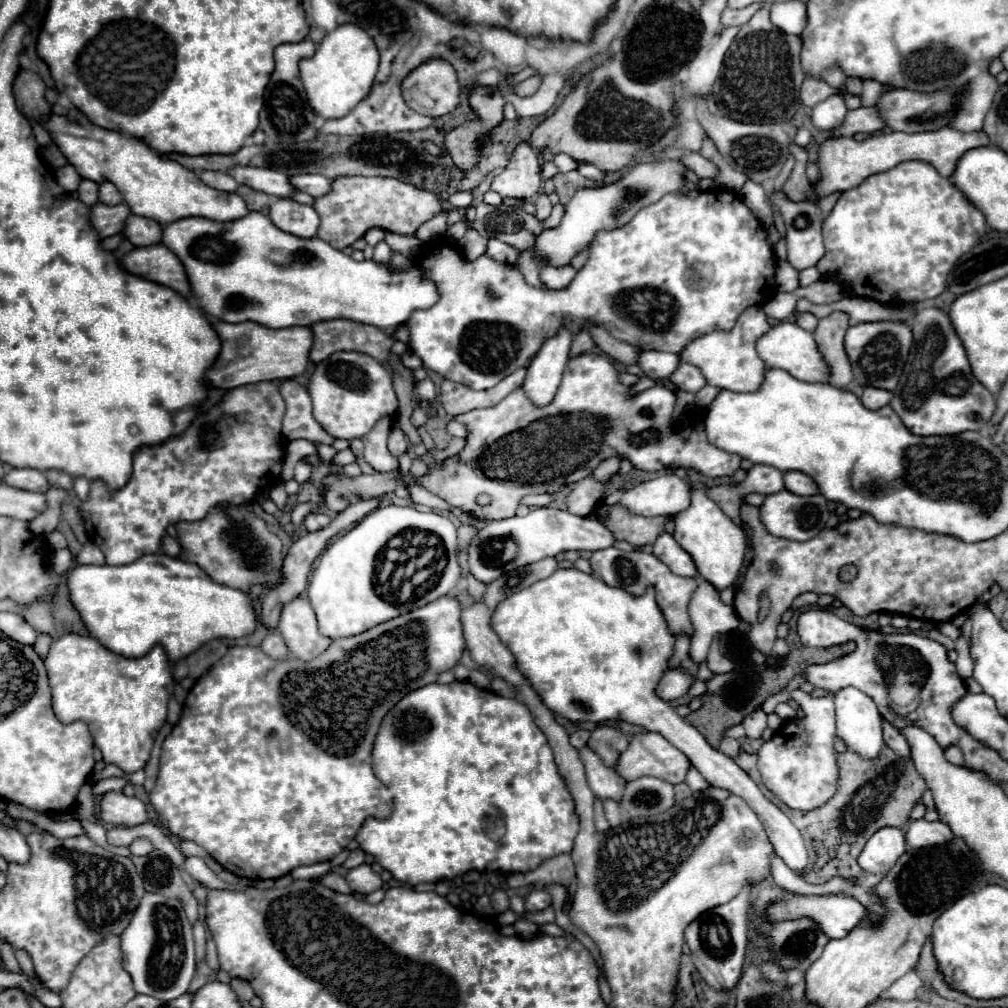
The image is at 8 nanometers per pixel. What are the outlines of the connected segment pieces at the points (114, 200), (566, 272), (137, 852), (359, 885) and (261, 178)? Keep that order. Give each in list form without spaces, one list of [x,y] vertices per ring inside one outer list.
[[[101,182],[99,184],[99,202],[107,204],[107,206],[117,206],[117,204],[123,202],[123,198],[111,182]]]
[[[565,266],[565,268],[543,268],[541,270],[541,282],[551,288],[551,290],[559,290],[565,288],[569,284],[569,280],[573,280],[573,276],[577,274],[577,270],[573,266]]]
[[[135,840],[131,846],[129,846],[131,854],[133,856],[147,856],[151,850],[153,850],[153,844],[149,840]]]
[[[361,864],[361,866],[353,868],[353,870],[349,870],[345,880],[347,880],[349,888],[353,892],[359,892],[359,894],[371,894],[371,892],[383,888],[383,880],[379,878],[379,874],[375,874],[371,870],[369,864]]]
[[[235,166],[229,170],[229,174],[239,184],[249,184],[251,188],[257,188],[269,196],[285,198],[295,192],[295,186],[291,184],[291,176],[285,172],[269,170],[269,168],[251,168],[251,166]]]

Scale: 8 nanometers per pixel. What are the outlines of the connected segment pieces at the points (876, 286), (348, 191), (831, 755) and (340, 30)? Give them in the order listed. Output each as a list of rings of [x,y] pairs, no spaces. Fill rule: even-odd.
[[[903,162],[899,166],[895,166],[893,170],[887,170],[887,172],[881,172],[881,174],[873,174],[869,176],[867,180],[863,180],[863,184],[859,184],[857,188],[851,188],[847,192],[841,194],[841,198],[837,200],[833,212],[825,218],[823,222],[823,240],[825,240],[825,256],[821,258],[821,264],[817,264],[817,268],[821,268],[821,272],[825,272],[827,276],[829,274],[835,274],[841,282],[845,282],[851,290],[851,294],[855,296],[865,296],[865,298],[875,298],[883,304],[901,304],[901,302],[923,302],[923,300],[929,300],[929,298],[935,298],[939,296],[943,290],[945,290],[945,282],[947,282],[947,274],[949,274],[949,268],[953,268],[953,264],[965,254],[969,252],[969,248],[973,248],[981,236],[985,234],[987,230],[987,220],[983,216],[983,212],[949,180],[949,178],[943,178],[929,162]]]
[[[343,176],[333,182],[333,192],[315,200],[317,214],[321,216],[321,228],[317,236],[337,250],[351,246],[371,228],[381,228],[395,234],[415,234],[417,228],[443,212],[437,194],[419,190],[407,182],[395,178],[365,178]]]
[[[799,688],[789,694],[797,704],[801,704],[801,710],[805,712],[805,718],[791,720],[783,724],[775,736],[761,746],[757,752],[757,766],[761,772],[761,778],[765,786],[783,800],[789,808],[795,810],[813,810],[825,804],[829,796],[835,792],[837,784],[837,762],[835,762],[835,750],[833,750],[833,738],[835,738],[835,704],[833,698],[813,698],[807,692],[801,692]],[[785,750],[793,750],[797,756],[797,766],[785,766]]]
[[[347,22],[329,32],[317,44],[317,52],[299,62],[299,68],[313,110],[323,118],[341,118],[367,98],[379,68],[379,52],[373,38],[363,28]]]

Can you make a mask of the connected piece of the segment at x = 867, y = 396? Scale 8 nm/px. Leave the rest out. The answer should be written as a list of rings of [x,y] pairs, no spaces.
[[[867,386],[863,390],[863,404],[865,408],[869,410],[877,410],[877,408],[883,408],[891,402],[893,398],[893,392],[889,390],[881,390],[881,388],[873,388],[873,386]]]

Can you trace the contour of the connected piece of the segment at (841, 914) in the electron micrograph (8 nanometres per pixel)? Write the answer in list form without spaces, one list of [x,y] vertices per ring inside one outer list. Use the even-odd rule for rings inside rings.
[[[827,894],[827,896],[793,896],[791,900],[785,902],[777,902],[767,910],[767,916],[777,922],[777,920],[789,920],[793,916],[811,916],[813,920],[817,920],[817,924],[821,926],[821,930],[829,936],[829,938],[845,938],[851,928],[861,926],[861,924],[869,924],[875,922],[877,916],[871,914],[859,900],[855,900],[853,896],[835,896],[835,894]]]

